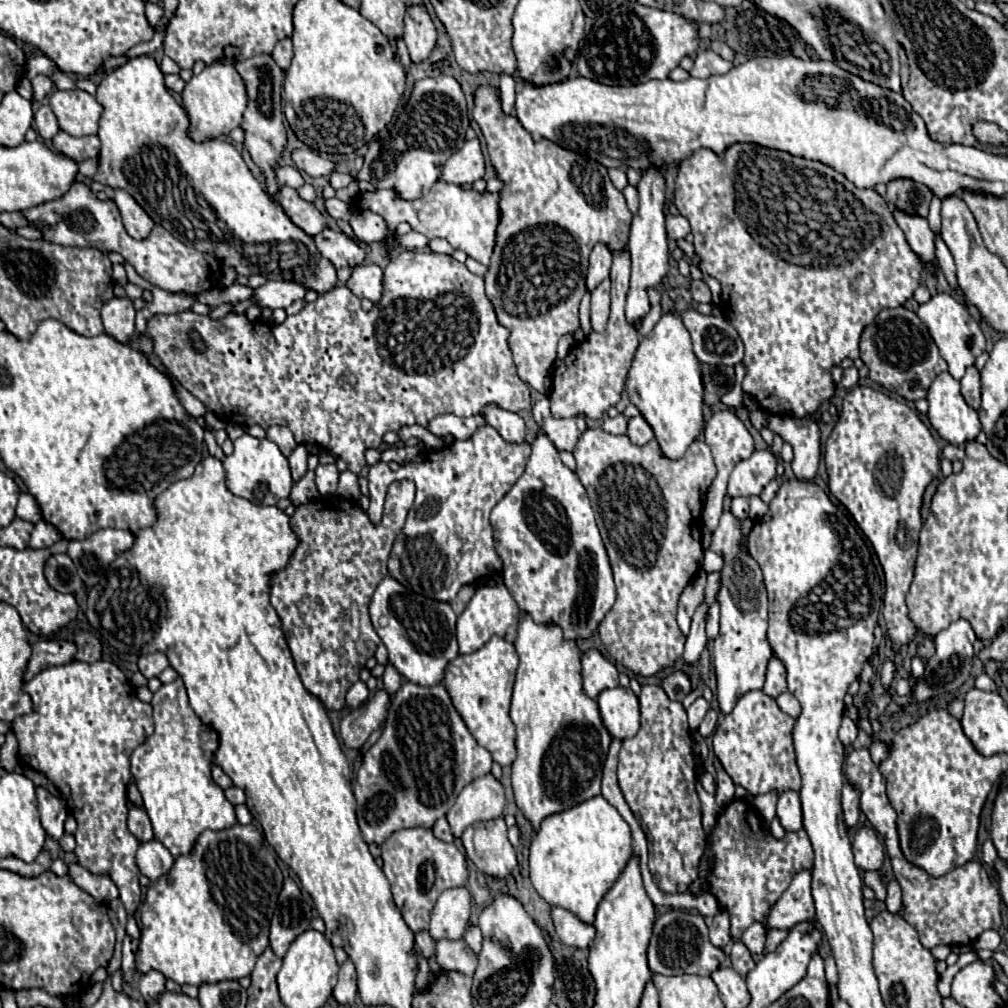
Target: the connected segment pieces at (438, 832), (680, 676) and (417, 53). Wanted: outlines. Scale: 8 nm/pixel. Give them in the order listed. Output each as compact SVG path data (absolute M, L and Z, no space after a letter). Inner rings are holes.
M441 818L441 820L437 820L435 824L433 824L433 834L439 838L439 840L443 840L443 842L455 842L455 836L451 834L451 828L449 828L449 822L447 822L447 818Z
M675 672L675 674L667 676L661 686L663 686L665 694L677 702L681 702L691 692L691 682L689 682L689 676L685 672Z
M423 4L407 6L403 40L409 48L411 60L415 64L423 62L431 54L431 50L435 48L435 40L437 40L435 24L433 24L433 20Z

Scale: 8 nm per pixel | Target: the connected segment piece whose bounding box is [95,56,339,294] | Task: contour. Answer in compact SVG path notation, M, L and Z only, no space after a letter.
M151 56L131 58L117 70L105 74L95 97L103 106L97 132L101 140L99 166L95 174L97 182L107 188L129 192L155 224L163 226L183 244L215 256L223 266L231 266L239 276L261 274L267 280L289 280L317 294L327 294L339 286L337 268L321 256L313 236L295 226L285 210L269 198L233 144L225 140L197 144L187 136L189 118L167 92L163 72Z

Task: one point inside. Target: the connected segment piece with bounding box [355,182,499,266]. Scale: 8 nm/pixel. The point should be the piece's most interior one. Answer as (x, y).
(466, 219)

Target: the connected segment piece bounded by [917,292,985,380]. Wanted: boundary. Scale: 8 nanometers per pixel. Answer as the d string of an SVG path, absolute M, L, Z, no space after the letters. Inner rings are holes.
M937 292L929 298L929 302L921 304L917 310L917 316L929 328L931 338L935 340L941 356L949 364L949 374L955 380L961 380L965 370L969 366L973 366L975 358L985 350L985 336L983 336L979 324L969 316L969 312L965 310L965 306L961 302L957 302L951 294L945 294L945 292Z

